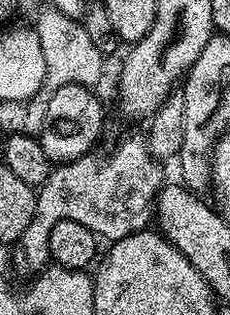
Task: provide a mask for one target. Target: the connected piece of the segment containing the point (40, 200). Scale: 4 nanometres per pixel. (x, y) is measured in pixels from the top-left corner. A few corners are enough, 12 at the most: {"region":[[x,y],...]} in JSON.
{"region":[[130,134],[101,162],[55,165],[22,262],[41,271],[65,218],[102,218],[107,243],[151,225],[163,163]]}

